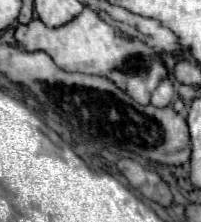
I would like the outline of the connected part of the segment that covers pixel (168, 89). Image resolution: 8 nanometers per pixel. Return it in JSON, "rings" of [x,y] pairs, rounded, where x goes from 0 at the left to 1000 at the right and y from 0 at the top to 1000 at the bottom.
{"rings":[[[816,356],[756,419],[756,473],[766,482],[836,482],[866,437],[876,437],[876,419],[866,419],[846,356]]]}

